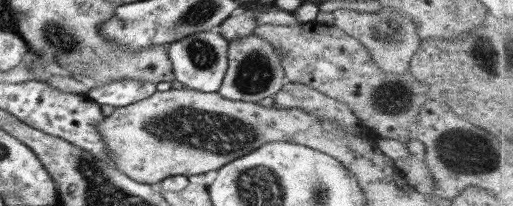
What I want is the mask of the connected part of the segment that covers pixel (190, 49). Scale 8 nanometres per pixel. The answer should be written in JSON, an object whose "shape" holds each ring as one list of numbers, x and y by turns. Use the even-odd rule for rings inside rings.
{"shape":[[203,30,164,45,171,63,173,78,183,87,199,92,216,92,227,70,228,42,217,30]]}

